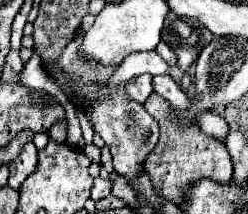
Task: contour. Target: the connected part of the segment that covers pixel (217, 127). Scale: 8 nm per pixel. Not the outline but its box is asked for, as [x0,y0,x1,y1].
[194,111,226,139]

